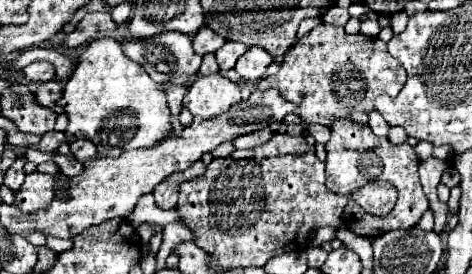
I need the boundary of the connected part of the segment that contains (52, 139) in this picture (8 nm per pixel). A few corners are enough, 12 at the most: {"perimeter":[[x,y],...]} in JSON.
{"perimeter":[[50,131],[37,148],[54,153],[62,143],[74,140],[66,133]]}

